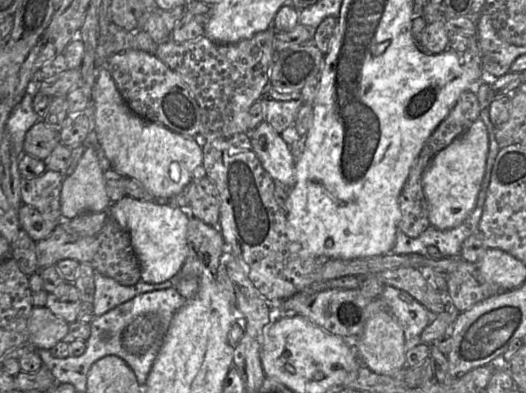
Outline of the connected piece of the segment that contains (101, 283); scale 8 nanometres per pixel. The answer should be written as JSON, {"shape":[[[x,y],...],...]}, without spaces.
{"shape":[[[95,271],[94,287],[95,290],[92,306],[94,316],[99,317],[139,294],[174,287],[174,280],[168,280],[157,284],[149,284],[139,281],[135,285],[124,286],[114,279]]]}

